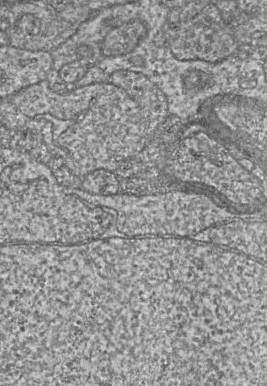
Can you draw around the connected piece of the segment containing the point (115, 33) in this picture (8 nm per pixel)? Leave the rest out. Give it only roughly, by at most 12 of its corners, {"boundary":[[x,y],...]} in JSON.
{"boundary":[[140,20],[113,28],[104,38],[104,56],[132,51],[146,36]]}

